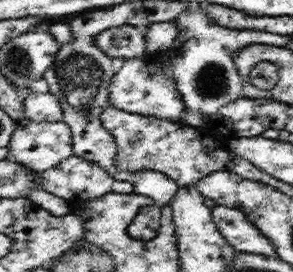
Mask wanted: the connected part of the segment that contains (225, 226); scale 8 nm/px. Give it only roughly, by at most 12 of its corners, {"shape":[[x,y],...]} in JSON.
{"shape":[[212,208],[236,251],[274,256],[276,247],[238,209]]}

